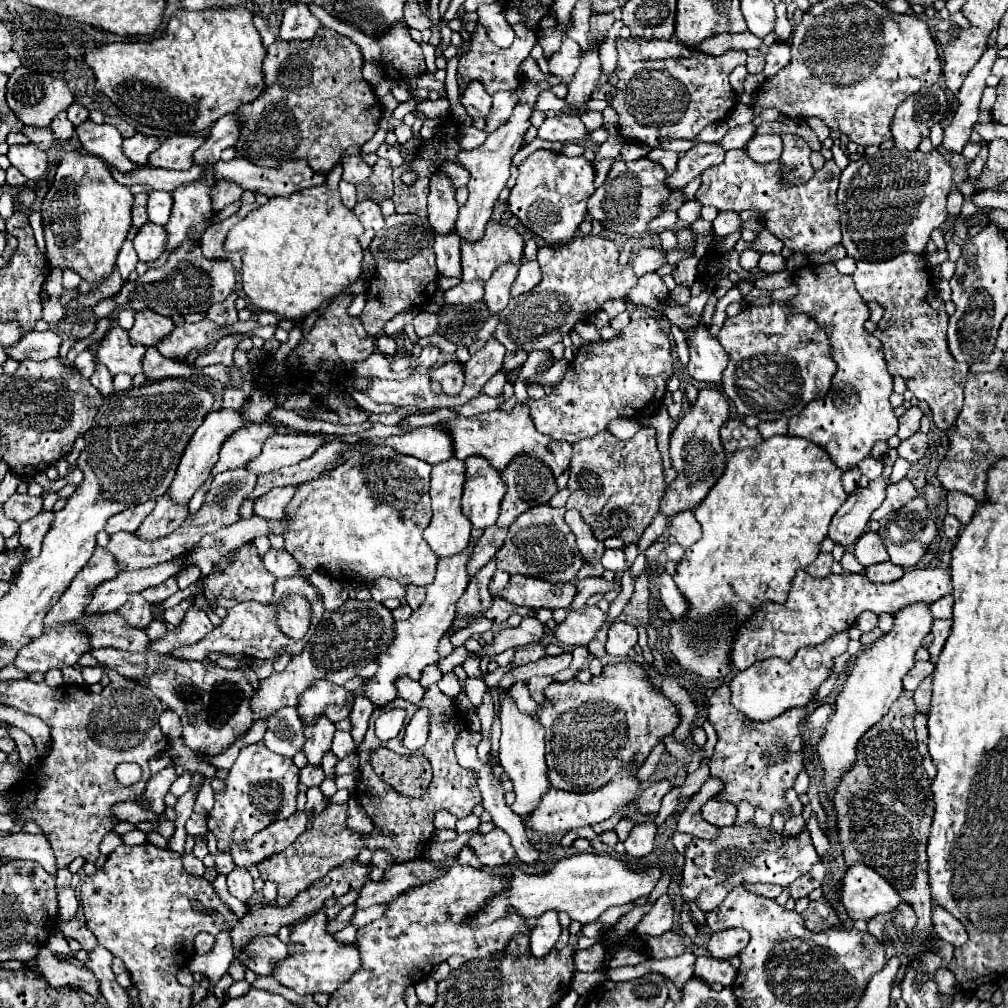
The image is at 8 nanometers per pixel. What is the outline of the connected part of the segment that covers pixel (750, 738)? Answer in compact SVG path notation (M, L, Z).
M720 684L708 700L708 720L718 734L714 756L710 760L710 776L726 782L726 790L722 790L718 798L732 804L746 800L770 814L788 812L788 804L782 794L792 786L794 778L802 770L802 728L806 718L806 708L790 708L768 722L752 722L730 704L730 686Z

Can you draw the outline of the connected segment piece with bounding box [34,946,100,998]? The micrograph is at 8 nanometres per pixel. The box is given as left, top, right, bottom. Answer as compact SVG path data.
M40 946L36 956L38 958L34 958L34 968L46 978L46 982L50 986L54 986L54 988L80 986L80 990L86 990L90 996L100 998L98 982L96 982L94 974L90 974L90 970L86 970L84 966L78 968L62 958L58 958L46 946Z

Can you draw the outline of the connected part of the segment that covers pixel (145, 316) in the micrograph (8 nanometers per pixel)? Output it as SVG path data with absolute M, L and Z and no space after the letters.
M140 310L136 312L136 320L130 334L130 340L134 344L142 346L154 346L162 342L166 336L170 336L174 330L174 324L170 318L156 314L154 310Z

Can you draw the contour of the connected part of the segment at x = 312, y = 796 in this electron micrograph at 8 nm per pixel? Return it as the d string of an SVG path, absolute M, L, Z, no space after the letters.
M320 786L308 788L306 796L308 796L308 802L306 802L306 810L310 810L310 818L314 818L316 814L320 814L320 810L322 810L322 808L326 808L326 796L322 794Z

